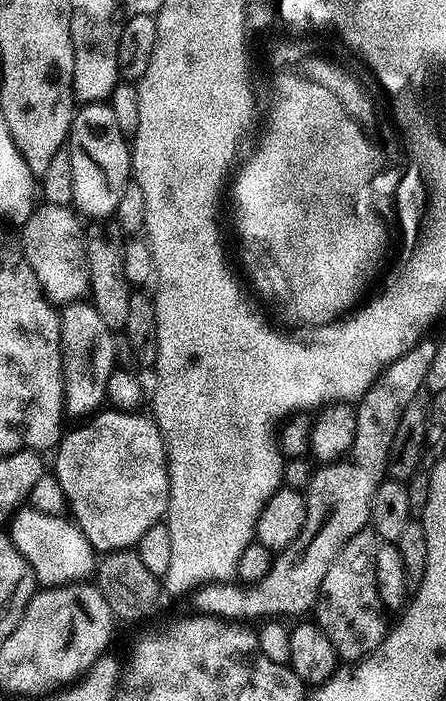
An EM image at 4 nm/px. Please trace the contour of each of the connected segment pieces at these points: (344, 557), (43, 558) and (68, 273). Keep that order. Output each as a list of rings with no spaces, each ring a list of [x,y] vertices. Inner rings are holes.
[[[369,526],[345,542],[330,564],[316,600],[314,620],[344,662],[359,662],[377,648],[387,636],[386,605],[381,600],[375,577],[375,558],[379,536]]]
[[[25,506],[12,517],[10,535],[14,546],[34,570],[37,585],[44,588],[63,588],[66,584],[87,581],[96,571],[98,553],[76,521],[67,515],[42,514]]]
[[[41,203],[37,205],[21,227],[20,245],[30,263],[40,288],[49,301],[65,306],[83,299],[90,288],[86,256],[86,234],[82,232],[81,219],[68,206]]]

